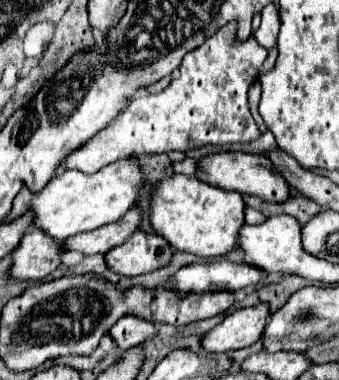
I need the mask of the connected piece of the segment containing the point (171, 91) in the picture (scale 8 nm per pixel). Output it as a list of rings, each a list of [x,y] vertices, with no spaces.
[[[226,28],[210,36],[202,46],[188,52],[180,64],[180,76],[160,94],[134,98],[114,124],[100,130],[82,148],[76,148],[62,162],[66,170],[94,174],[100,168],[130,156],[160,154],[170,150],[194,150],[208,144],[250,142],[260,136],[248,110],[248,88],[256,82],[268,50],[254,38],[236,42]]]

